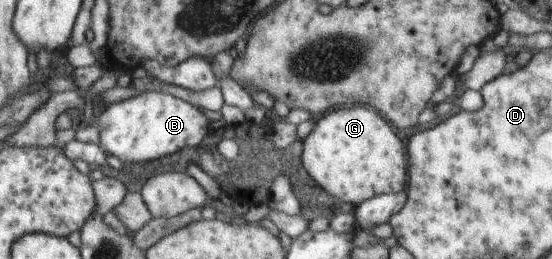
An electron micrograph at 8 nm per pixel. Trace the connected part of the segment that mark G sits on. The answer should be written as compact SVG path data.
M353 106L353 108L339 109L327 112L315 120L305 138L301 140L303 148L300 154L303 170L327 194L343 202L349 202L354 207L375 195L396 193L403 189L405 182L405 152L401 140L395 136L393 128L385 122L384 117L377 114L373 108L367 106Z

